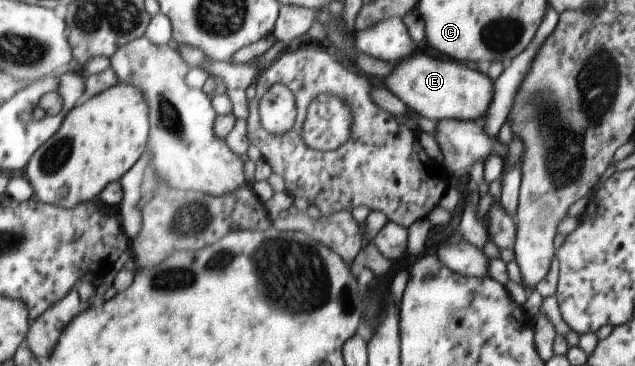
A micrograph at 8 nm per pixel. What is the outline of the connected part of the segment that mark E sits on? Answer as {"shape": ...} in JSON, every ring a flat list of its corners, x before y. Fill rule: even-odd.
{"shape":[[425,53,412,54,408,59,400,63,393,64,395,68,386,79,380,80,389,92,392,92,397,100,400,100,412,113,418,114,430,121,440,122,446,118,452,120,480,120,486,116,486,110,493,104,493,94,496,89,493,81,488,78,487,74,481,74,472,68,466,68,464,63,458,63,451,60,436,60,426,56]]}

